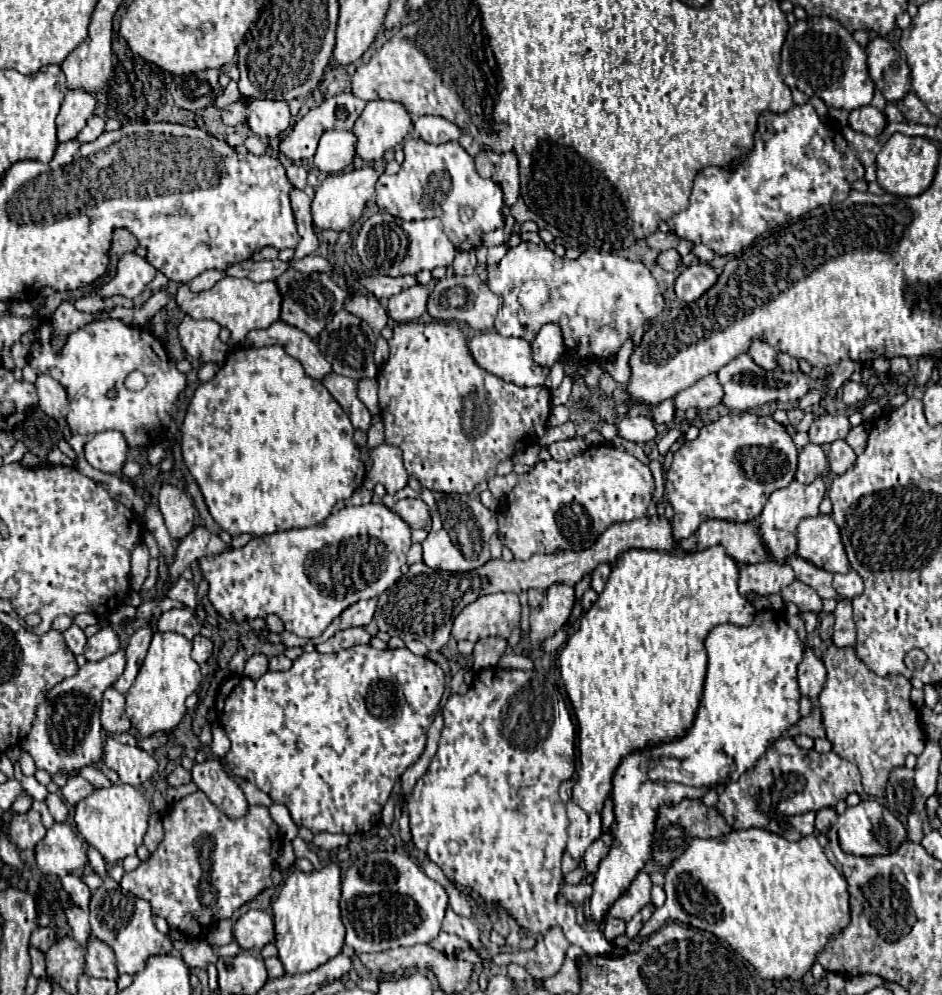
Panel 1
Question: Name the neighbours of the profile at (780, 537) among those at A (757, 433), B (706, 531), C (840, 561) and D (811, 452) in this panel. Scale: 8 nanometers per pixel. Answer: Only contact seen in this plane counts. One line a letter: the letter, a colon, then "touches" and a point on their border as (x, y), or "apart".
A: touches (769, 496)
B: touches (761, 541)
C: touches (797, 528)
D: touches (811, 482)

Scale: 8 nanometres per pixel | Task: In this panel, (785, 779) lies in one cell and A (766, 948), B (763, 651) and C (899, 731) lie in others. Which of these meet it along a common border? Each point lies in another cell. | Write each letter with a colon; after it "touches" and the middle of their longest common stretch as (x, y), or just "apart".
A: touches (749, 828)
B: touches (767, 748)
C: touches (855, 765)

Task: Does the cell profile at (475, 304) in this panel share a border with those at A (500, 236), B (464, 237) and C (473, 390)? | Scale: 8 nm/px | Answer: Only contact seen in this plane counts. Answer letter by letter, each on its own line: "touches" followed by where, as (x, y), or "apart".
A: apart
B: apart
C: touches (441, 320)

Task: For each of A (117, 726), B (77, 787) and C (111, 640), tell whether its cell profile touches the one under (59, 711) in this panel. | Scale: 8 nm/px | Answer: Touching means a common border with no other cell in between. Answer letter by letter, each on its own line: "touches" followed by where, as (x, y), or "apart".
A: touches (100, 710)
B: touches (71, 777)
C: touches (104, 657)

